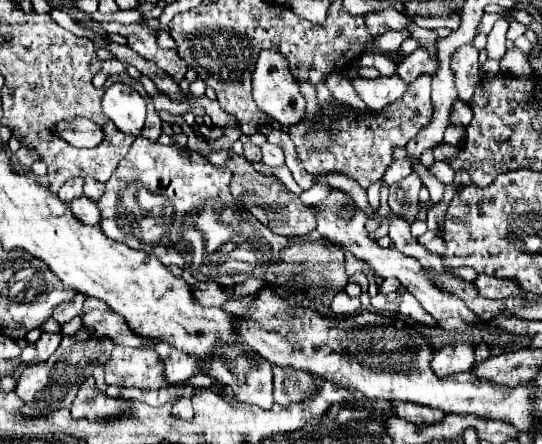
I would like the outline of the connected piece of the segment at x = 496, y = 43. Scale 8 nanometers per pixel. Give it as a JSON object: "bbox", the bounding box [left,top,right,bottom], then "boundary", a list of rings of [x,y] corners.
{"bbox":[486,19,508,59],"boundary":[[[498,19],[488,35],[488,45],[486,45],[488,59],[502,59],[506,55],[506,31],[508,31],[508,21]]]}

